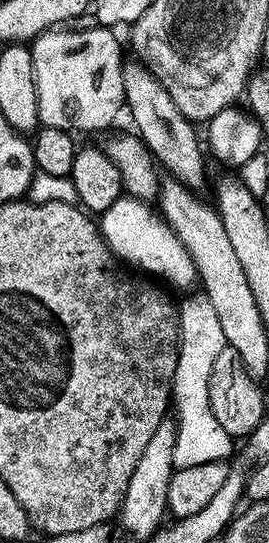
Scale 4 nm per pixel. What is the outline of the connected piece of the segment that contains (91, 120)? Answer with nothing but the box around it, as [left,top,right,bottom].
[32,27,126,131]

